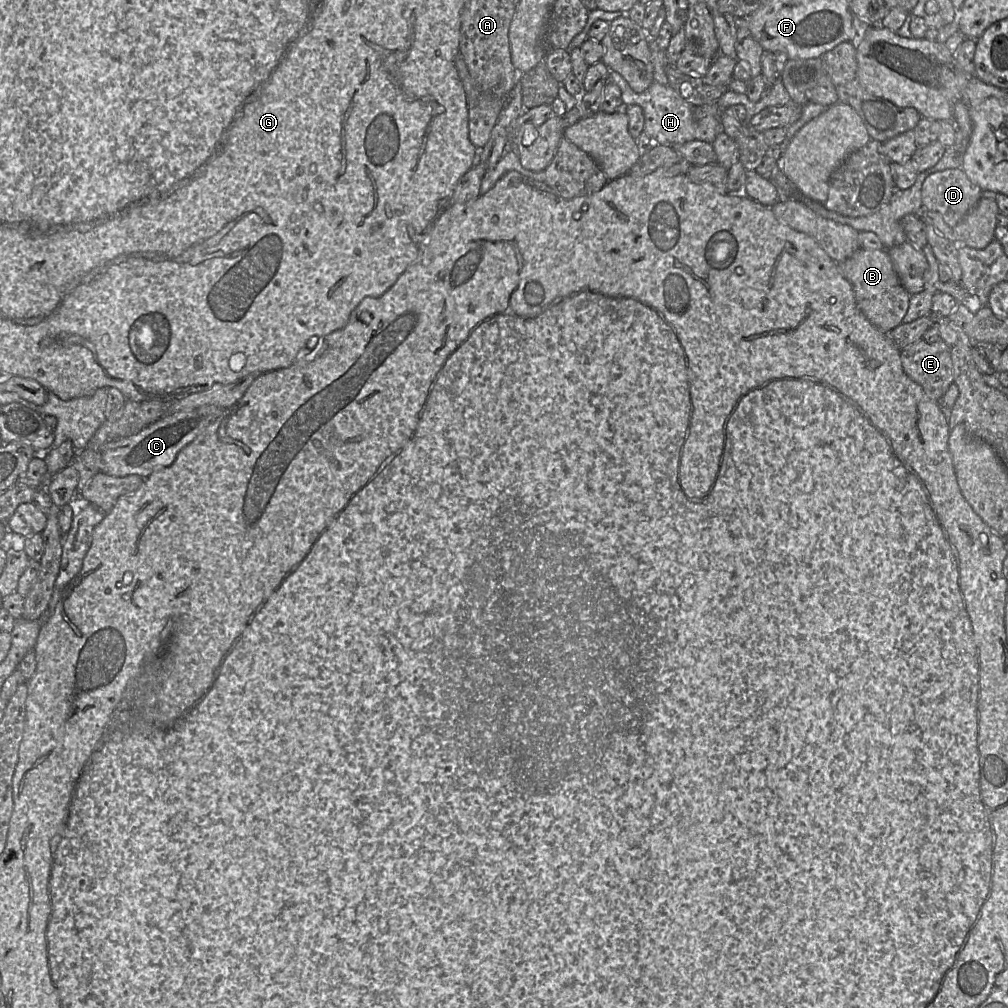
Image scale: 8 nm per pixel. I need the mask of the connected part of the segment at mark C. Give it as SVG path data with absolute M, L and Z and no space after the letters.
M203 405L192 410L166 414L134 435L105 443L98 450L102 459L102 471L117 477L135 474L146 478L154 471L170 466L179 451L219 418L224 409L216 405Z

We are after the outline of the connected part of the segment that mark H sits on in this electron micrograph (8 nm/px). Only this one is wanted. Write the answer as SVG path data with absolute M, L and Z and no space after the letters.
M616 71L609 72L609 79L619 87L624 106L638 105L641 107L644 115L643 131L656 144L672 147L695 140L704 141L713 145L717 155L717 163L727 171L739 161L738 145L723 132L720 118L707 116L696 121L692 115L693 105L682 99L668 84L653 81L644 92L637 93L630 87L623 76Z

